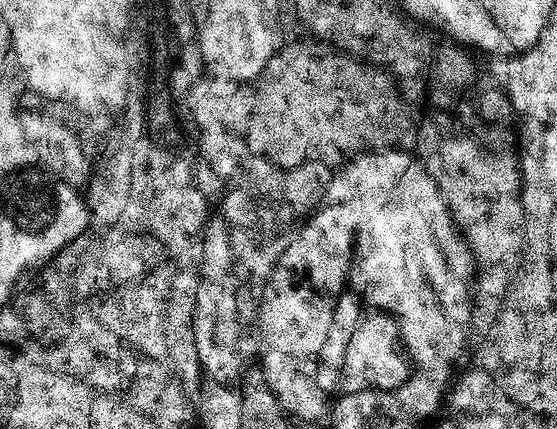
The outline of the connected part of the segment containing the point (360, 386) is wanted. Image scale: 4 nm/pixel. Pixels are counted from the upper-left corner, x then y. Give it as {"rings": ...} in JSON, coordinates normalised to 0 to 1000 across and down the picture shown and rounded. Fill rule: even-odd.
{"rings":[[[612,683],[596,720],[585,802],[578,802],[575,839],[567,848],[571,895],[598,923],[720,900],[732,883],[736,853],[727,828],[716,814],[709,816],[715,807],[709,748],[691,725],[662,718],[637,683],[632,685]]]}

